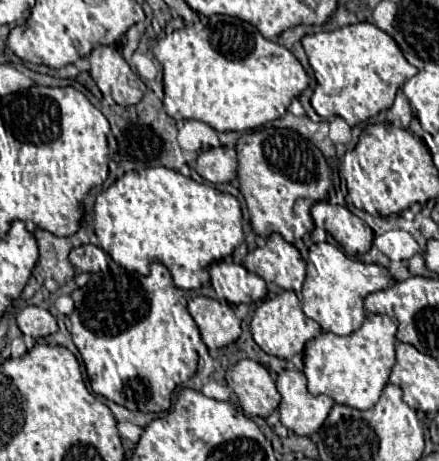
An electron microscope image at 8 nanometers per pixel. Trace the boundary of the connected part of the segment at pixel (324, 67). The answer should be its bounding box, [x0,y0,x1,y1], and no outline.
[301,21,417,127]

